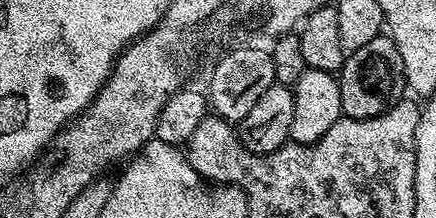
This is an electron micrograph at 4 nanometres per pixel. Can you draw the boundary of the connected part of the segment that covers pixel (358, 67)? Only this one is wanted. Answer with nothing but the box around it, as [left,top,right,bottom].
[337,33,408,119]

